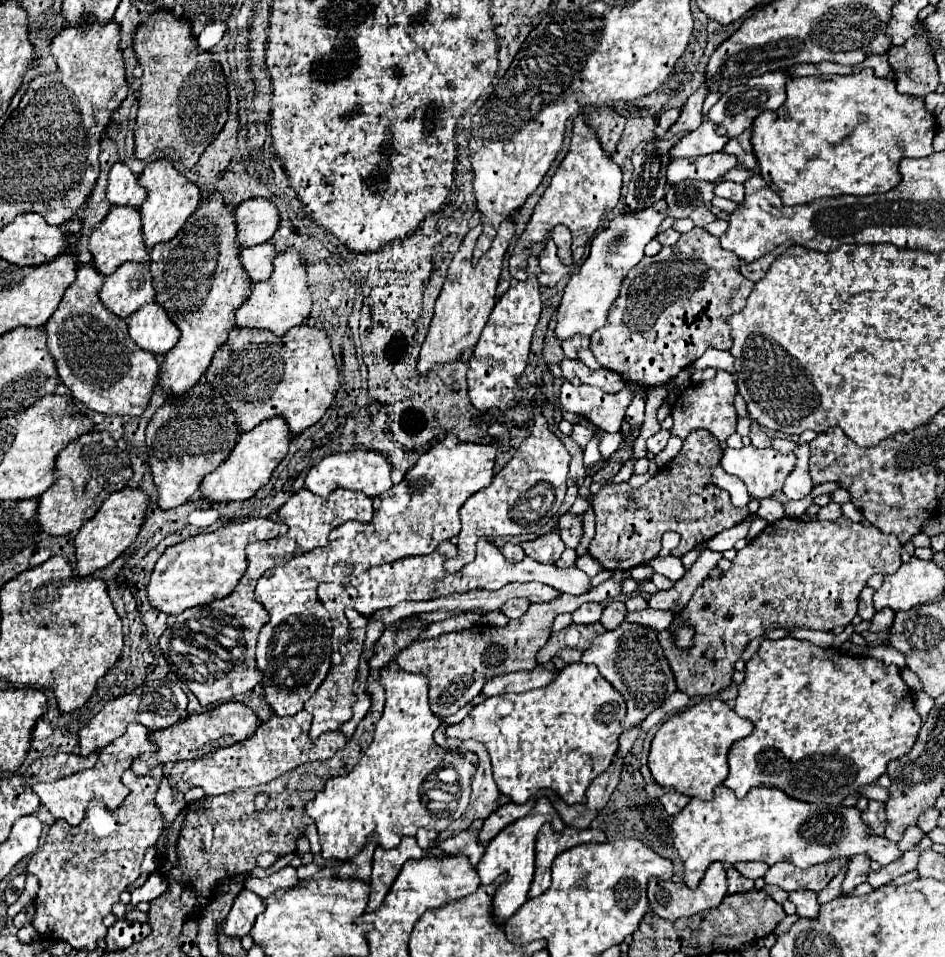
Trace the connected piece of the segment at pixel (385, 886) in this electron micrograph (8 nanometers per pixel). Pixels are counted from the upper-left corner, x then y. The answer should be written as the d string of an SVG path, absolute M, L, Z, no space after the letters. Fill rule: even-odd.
M402 838L400 846L392 850L376 848L374 862L372 862L372 876L370 876L370 900L368 900L366 912L374 912L382 904L392 882L400 874L404 862L410 858L422 858L422 856L424 856L424 850L418 846L416 838Z

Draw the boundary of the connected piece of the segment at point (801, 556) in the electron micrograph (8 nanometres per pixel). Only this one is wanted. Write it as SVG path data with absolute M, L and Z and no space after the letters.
M846 516L838 522L806 522L798 518L782 518L770 524L764 528L764 532L750 540L746 548L738 550L730 570L722 572L722 576L716 580L708 576L696 588L694 596L682 612L682 618L696 630L694 646L690 650L676 650L670 628L658 634L678 690L688 696L708 696L724 690L732 682L734 664L746 644L770 628L788 630L792 626L804 626L812 630L832 630L836 626L848 626L856 616L858 594L866 586L866 580L872 574L894 574L900 568L900 548L902 544L894 534L884 534L876 526L852 522Z

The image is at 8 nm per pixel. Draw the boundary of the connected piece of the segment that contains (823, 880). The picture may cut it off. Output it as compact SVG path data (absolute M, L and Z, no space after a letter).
M834 858L824 864L810 866L806 870L796 868L792 862L778 862L770 866L766 874L766 884L776 884L788 892L792 890L810 890L810 892L820 892L828 886L828 882L848 866L846 858Z

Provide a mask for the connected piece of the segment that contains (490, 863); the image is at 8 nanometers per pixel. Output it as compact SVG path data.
M540 798L536 802L536 806L530 810L530 814L510 826L506 826L486 848L480 864L478 864L478 874L480 878L498 878L500 874L506 872L506 880L502 886L498 886L494 900L492 900L492 916L496 920L496 924L506 924L506 920L528 900L528 890L532 884L532 876L534 876L534 842L536 842L536 834L542 828L542 824L548 822L552 824L554 830L562 832L564 830L564 822L562 818L556 814L556 810L552 808L548 798Z

